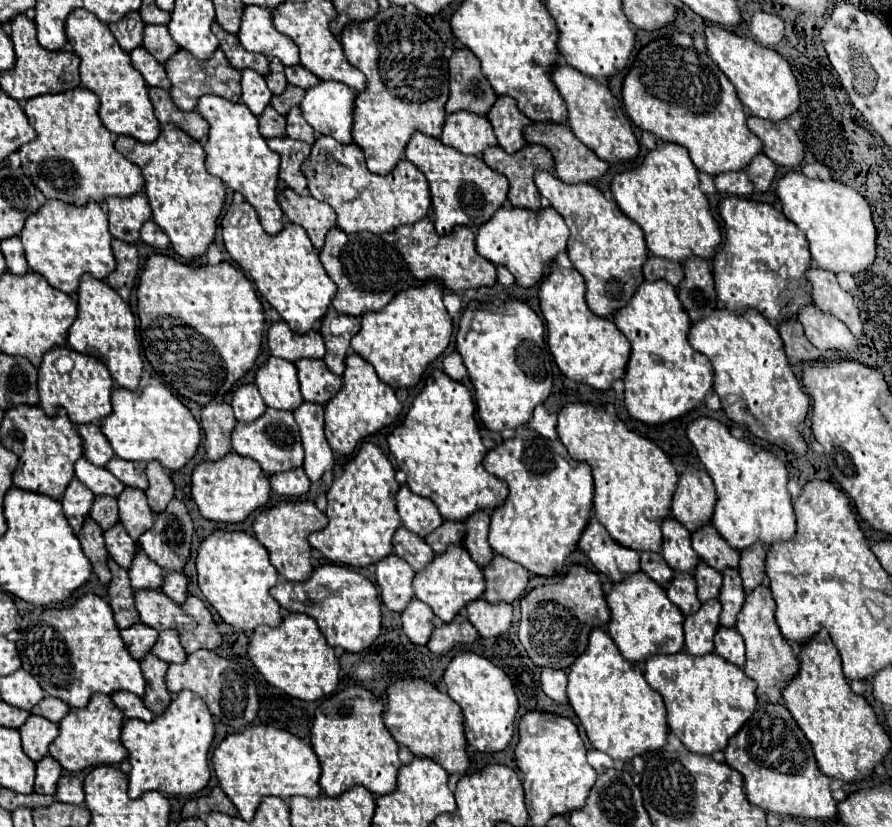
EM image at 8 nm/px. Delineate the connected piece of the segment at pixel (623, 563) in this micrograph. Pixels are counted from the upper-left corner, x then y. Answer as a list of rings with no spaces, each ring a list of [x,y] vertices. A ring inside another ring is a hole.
[[[591,519],[587,529],[583,531],[583,537],[579,541],[579,547],[587,553],[591,563],[607,575],[611,581],[625,581],[629,573],[641,571],[639,567],[639,553],[627,547],[617,545],[607,529],[599,525],[597,519]]]

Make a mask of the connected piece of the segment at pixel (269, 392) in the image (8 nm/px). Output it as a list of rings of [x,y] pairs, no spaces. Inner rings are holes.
[[[269,357],[269,361],[257,371],[255,385],[265,405],[271,409],[295,411],[303,403],[295,365],[281,361],[279,357]]]

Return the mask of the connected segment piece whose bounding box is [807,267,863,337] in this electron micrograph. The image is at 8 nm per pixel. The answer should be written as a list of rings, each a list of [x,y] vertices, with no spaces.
[[[809,269],[807,279],[813,283],[813,299],[815,305],[825,311],[831,313],[833,317],[841,319],[855,337],[863,335],[863,321],[859,317],[859,309],[853,301],[853,297],[843,291],[835,279],[835,275],[831,271],[823,271],[823,269]]]

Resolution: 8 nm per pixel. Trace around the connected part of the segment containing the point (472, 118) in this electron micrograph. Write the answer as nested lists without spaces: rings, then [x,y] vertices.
[[[457,111],[445,119],[441,143],[457,149],[463,155],[479,157],[487,147],[495,147],[497,139],[489,119],[467,111]]]

